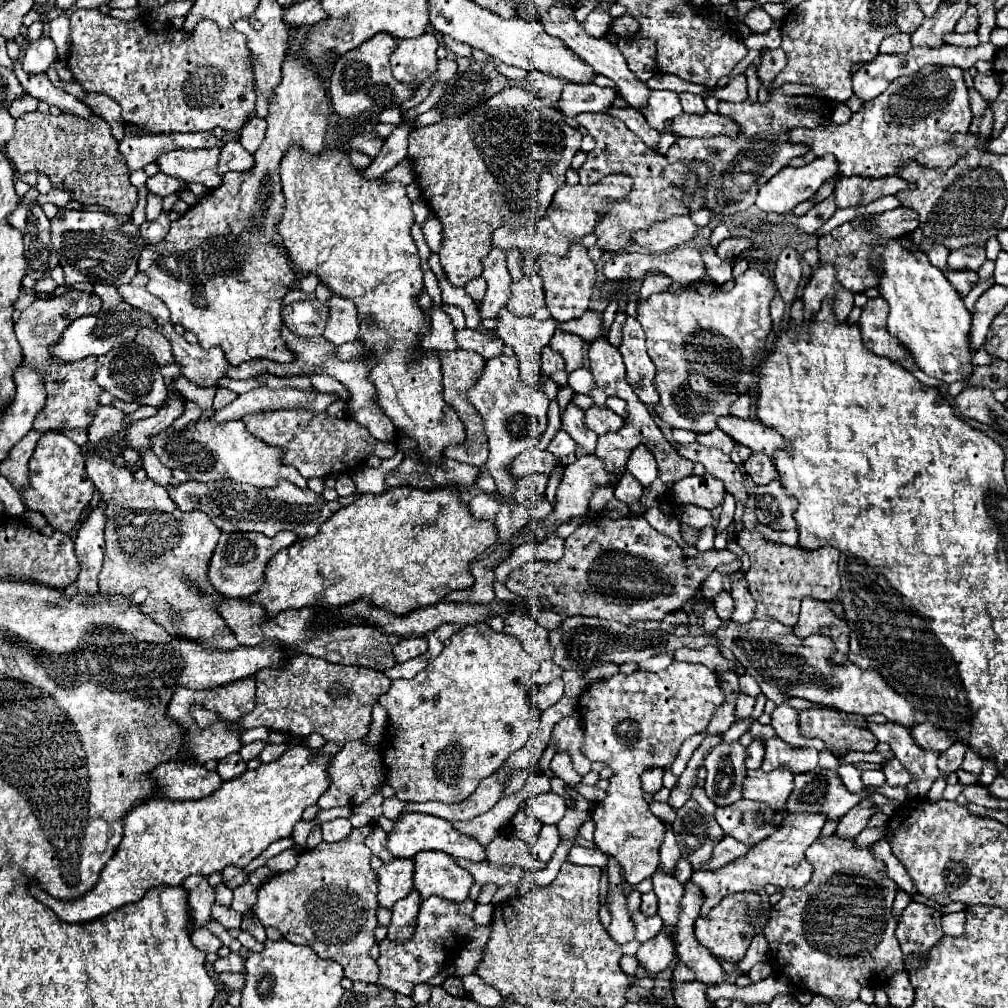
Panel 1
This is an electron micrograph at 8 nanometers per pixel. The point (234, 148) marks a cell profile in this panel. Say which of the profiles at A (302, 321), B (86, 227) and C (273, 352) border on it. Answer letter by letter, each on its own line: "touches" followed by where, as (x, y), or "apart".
A: apart
B: apart
C: touches (241, 171)

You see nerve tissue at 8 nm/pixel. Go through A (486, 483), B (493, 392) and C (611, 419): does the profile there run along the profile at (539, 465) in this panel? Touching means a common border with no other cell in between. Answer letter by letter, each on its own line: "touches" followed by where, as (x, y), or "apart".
A: apart
B: touches (510, 464)
C: apart

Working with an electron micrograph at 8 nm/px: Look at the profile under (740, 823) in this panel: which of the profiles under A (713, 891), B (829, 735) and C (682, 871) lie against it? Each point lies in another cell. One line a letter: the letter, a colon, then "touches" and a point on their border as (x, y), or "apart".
A: touches (764, 839)
B: apart
C: apart

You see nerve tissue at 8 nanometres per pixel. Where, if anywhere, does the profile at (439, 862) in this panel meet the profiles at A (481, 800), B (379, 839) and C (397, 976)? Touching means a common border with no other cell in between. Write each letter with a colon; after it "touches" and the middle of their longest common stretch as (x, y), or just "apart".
A: apart
B: apart
C: touches (444, 898)

